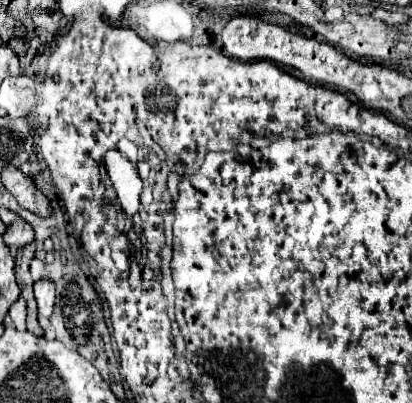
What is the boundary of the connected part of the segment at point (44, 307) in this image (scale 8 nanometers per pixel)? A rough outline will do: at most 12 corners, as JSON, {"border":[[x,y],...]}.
{"border":[[52,279],[34,283],[38,301],[38,321],[48,327],[54,309],[54,283]]}

